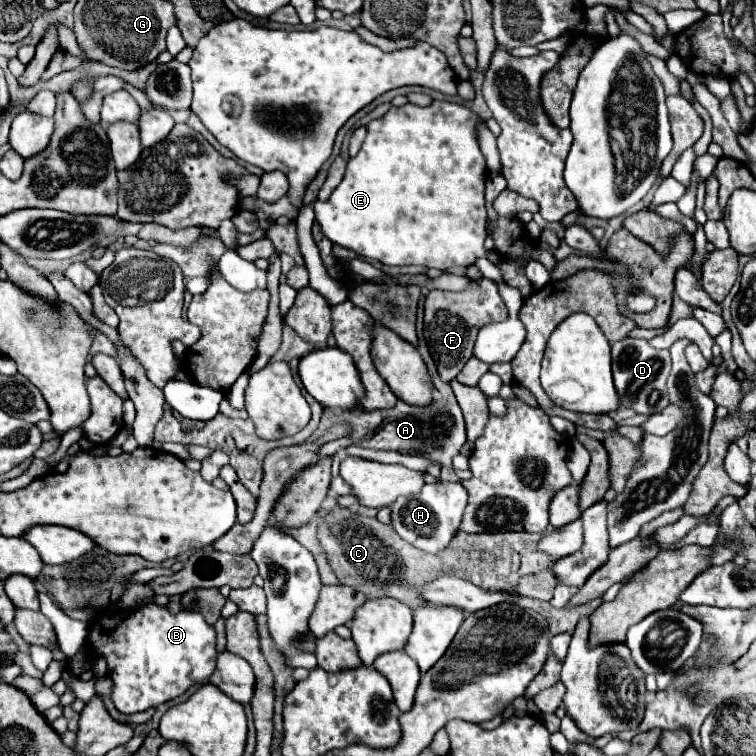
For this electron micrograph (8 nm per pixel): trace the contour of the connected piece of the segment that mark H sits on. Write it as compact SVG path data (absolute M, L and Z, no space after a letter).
M437 481L433 485L423 485L423 489L417 495L399 497L391 505L391 525L413 547L427 553L439 553L459 531L465 505L467 505L467 491L461 483Z

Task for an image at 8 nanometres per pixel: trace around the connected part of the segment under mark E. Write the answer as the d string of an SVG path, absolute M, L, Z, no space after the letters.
M433 101L429 107L417 107L417 105L403 105L403 107L391 107L381 119L375 119L367 125L367 137L361 147L361 151L349 161L347 173L343 177L343 183L333 191L327 203L315 203L315 219L321 229L321 233L341 247L347 247L355 251L361 257L381 261L383 265L423 265L423 267L435 267L435 269L449 269L449 267L469 267L479 257L489 257L493 263L499 263L499 255L495 251L487 253L483 243L487 237L485 223L487 223L487 209L485 209L485 157L481 155L479 143L477 143L477 121L479 117L469 111L463 105L447 103L447 101Z

